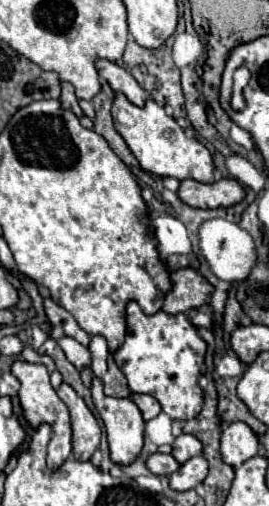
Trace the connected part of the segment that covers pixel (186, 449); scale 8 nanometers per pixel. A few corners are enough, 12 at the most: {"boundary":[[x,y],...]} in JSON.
{"boundary":[[182,434],[172,444],[172,456],[180,464],[202,452],[202,442]]}

